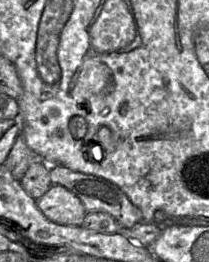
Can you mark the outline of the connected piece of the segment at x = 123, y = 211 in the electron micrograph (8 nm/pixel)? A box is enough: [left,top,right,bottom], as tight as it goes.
[49,165,143,228]

